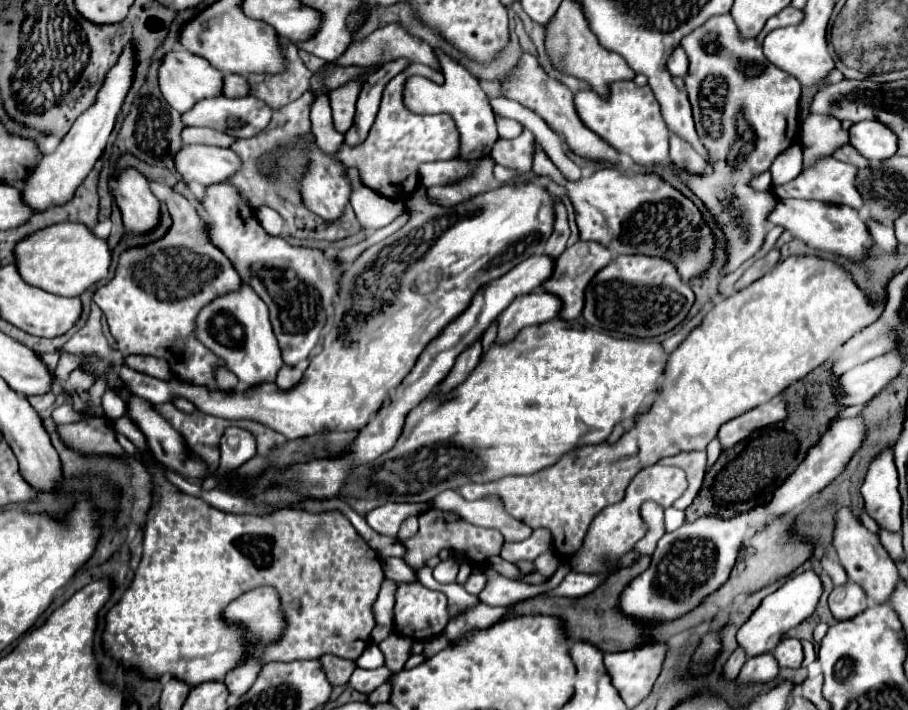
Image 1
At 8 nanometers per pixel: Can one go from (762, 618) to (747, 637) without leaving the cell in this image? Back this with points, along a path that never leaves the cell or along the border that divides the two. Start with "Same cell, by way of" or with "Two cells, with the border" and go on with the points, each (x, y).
Same cell, by way of (751, 626)

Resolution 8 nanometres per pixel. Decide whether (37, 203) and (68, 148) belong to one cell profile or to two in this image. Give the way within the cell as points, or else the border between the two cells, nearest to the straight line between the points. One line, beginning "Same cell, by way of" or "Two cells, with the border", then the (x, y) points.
Same cell, by way of (60, 177)

